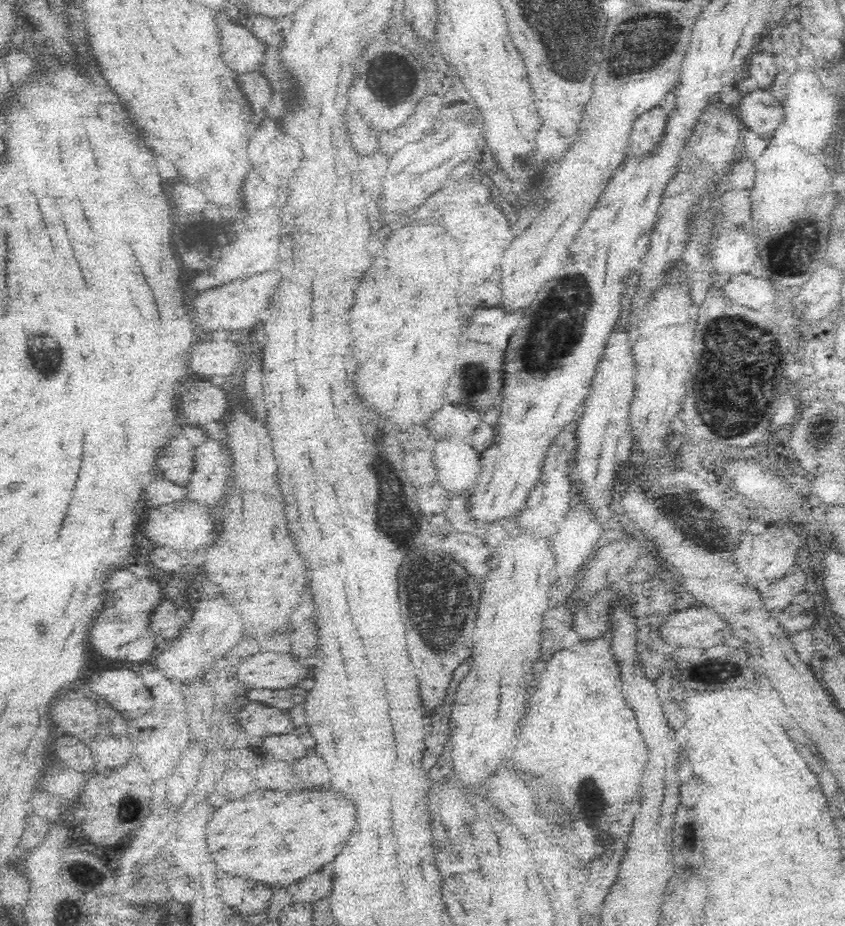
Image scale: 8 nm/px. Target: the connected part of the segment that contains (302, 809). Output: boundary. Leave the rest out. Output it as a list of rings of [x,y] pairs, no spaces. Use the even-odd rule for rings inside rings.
[[[253,786],[240,798],[226,801],[221,807],[215,806],[214,810],[209,818],[210,822],[207,822],[206,836],[216,868],[232,876],[244,876],[256,880],[258,884],[272,886],[274,890],[302,882],[310,874],[322,874],[320,870],[336,860],[336,856],[344,850],[344,844],[348,844],[348,838],[352,834],[352,824],[350,820],[346,820],[346,806],[342,806],[338,798],[330,798],[330,794],[326,792],[320,794],[320,790],[274,792]]]

